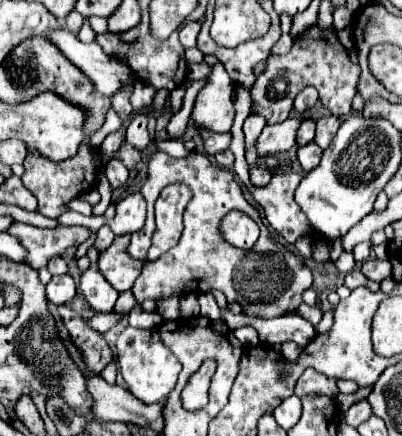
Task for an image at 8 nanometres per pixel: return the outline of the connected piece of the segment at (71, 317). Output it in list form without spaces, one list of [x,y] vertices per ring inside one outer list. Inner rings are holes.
[[[58,307],[58,315],[62,317],[62,323],[66,325],[72,343],[78,347],[88,367],[88,373],[100,375],[102,369],[112,361],[112,351],[104,337],[98,331],[90,329],[80,317],[80,313],[76,313],[70,307]]]

